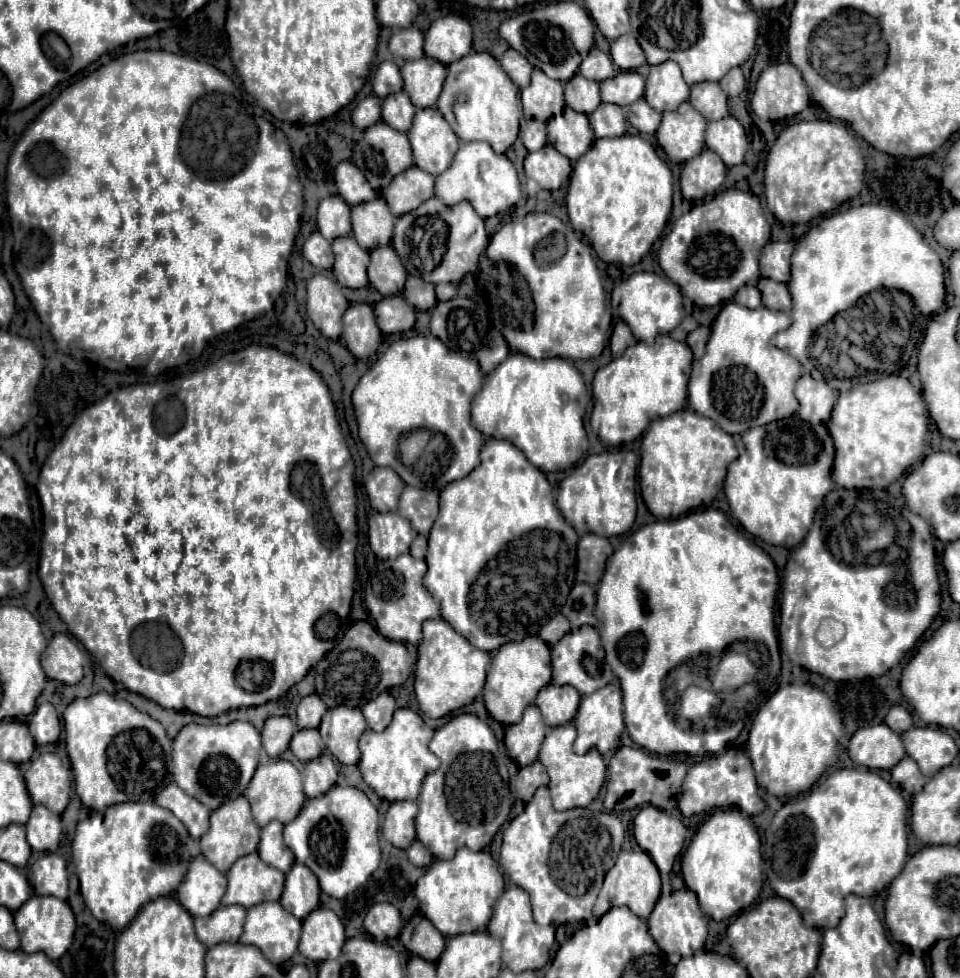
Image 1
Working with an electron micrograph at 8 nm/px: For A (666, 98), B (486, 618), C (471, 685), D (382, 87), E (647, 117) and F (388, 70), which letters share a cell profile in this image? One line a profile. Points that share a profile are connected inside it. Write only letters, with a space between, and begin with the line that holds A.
A
B
C
D F
E

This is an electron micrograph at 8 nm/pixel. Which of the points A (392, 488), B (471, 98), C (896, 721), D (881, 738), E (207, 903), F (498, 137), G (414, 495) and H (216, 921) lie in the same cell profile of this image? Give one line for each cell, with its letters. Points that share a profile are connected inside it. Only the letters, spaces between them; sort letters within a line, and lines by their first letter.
A
B F
C
D
E
G
H

